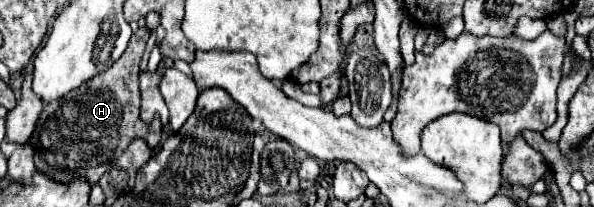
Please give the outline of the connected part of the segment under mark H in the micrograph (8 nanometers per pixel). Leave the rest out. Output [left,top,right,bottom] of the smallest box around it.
[29,27,161,185]

